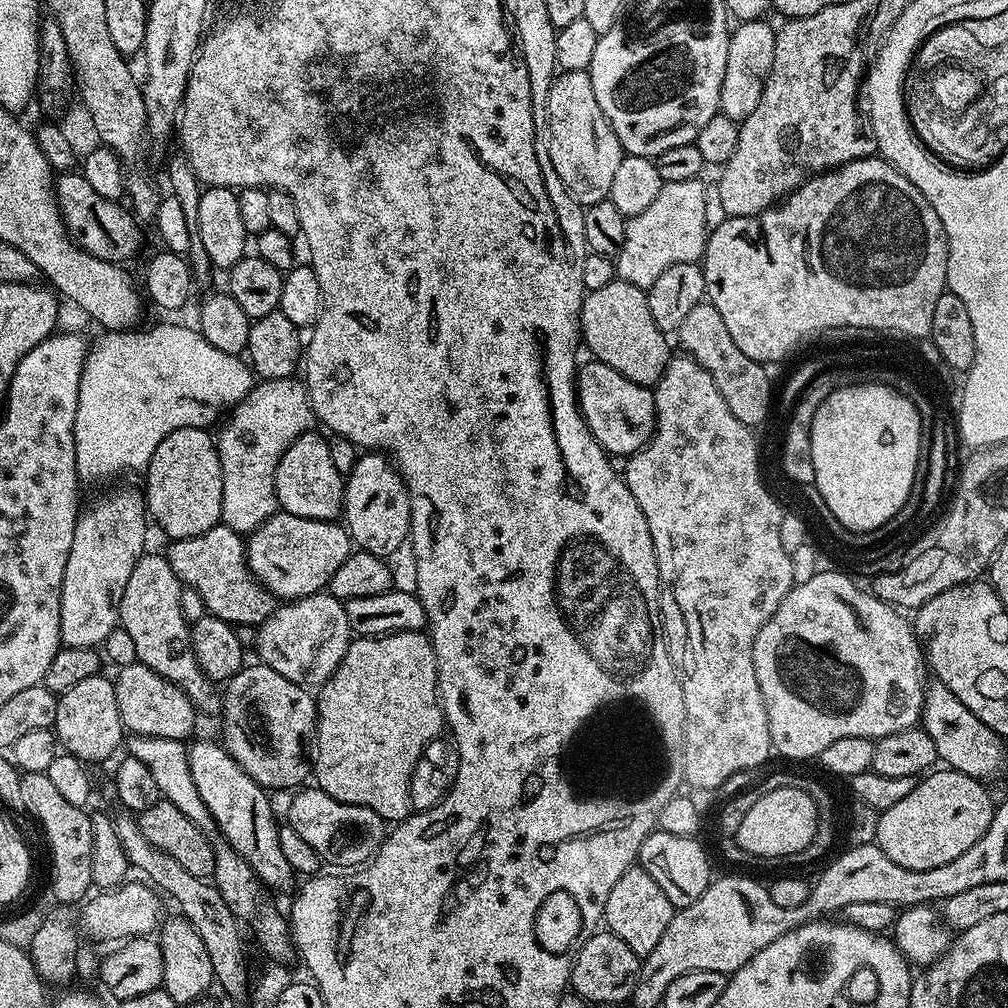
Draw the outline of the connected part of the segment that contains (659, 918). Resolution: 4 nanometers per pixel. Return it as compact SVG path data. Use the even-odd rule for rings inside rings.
M633 866L626 870L626 874L622 874L622 878L618 878L618 882L614 882L610 898L606 898L603 923L607 931L622 938L622 942L626 942L634 954L643 958L650 954L650 950L654 950L654 946L658 946L666 926L670 926L673 911L670 898L662 894L662 886L658 886L658 882L654 882L644 868Z

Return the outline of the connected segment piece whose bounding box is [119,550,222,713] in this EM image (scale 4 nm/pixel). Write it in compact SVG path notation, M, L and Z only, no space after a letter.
M152 550L145 551L130 573L130 582L126 582L126 591L123 592L120 603L119 627L130 634L137 661L182 689L197 709L204 713L211 708L219 709L222 700L217 693L216 696L212 693L214 681L200 669L198 658L194 658L190 625L182 614L181 587L167 555L160 553L159 556Z

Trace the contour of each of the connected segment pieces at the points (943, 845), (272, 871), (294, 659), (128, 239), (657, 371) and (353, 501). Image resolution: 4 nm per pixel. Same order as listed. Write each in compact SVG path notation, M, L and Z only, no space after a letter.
M945 767L944 772L932 770L923 778L917 779L916 788L902 798L902 802L894 802L890 810L880 813L878 818L878 834L874 843L890 858L890 862L898 862L898 866L906 866L906 870L934 870L934 866L946 866L946 862L954 862L958 854L966 854L974 842L986 834L992 821L994 799L984 789L985 785L972 776L955 772Z
M200 740L188 750L190 774L194 778L194 786L198 786L198 794L202 802L210 810L216 828L233 850L256 872L261 885L277 888L280 892L291 893L298 884L298 873L286 862L282 854L280 841L281 825L276 824L276 816L272 813L272 804L268 801L269 793L224 748L223 743L212 740Z
M325 590L277 606L270 618L263 620L256 629L254 652L260 655L257 656L259 663L270 666L270 670L278 670L282 678L295 684L319 686L332 677L353 639L344 601Z
M79 171L61 172L55 177L56 204L68 235L86 254L113 262L125 262L140 248L140 228L135 215L123 203L102 198Z
M617 278L602 290L588 292L580 307L580 330L583 347L588 347L599 363L618 370L622 378L647 388L662 378L670 359L669 337L654 322L645 289Z
M361 455L354 470L347 473L342 520L357 549L375 556L392 558L403 544L405 547L412 530L408 487L387 455Z

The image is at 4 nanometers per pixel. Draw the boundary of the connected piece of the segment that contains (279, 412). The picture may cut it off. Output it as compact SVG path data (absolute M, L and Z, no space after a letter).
M291 375L253 383L250 394L231 409L230 415L219 425L220 436L218 432L215 437L222 466L220 519L226 527L241 534L250 534L278 511L274 490L278 462L294 438L313 431L316 423L303 379Z

